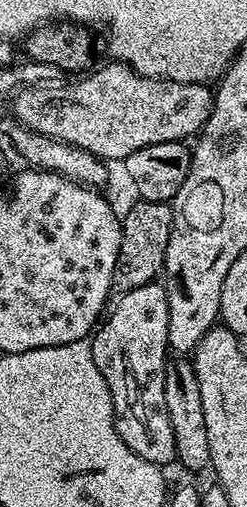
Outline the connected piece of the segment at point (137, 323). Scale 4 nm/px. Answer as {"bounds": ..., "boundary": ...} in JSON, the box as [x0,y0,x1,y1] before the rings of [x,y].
{"bounds":[91,283,176,467],"boundary":[[[153,283],[119,294],[117,301],[120,302],[116,306],[111,306],[112,314],[110,309],[91,338],[94,363],[98,363],[98,371],[102,371],[106,387],[110,387],[116,430],[122,443],[126,443],[134,455],[168,467],[176,461],[174,427],[170,427],[166,395],[162,391],[164,353],[169,352],[168,291],[163,284]]]}

